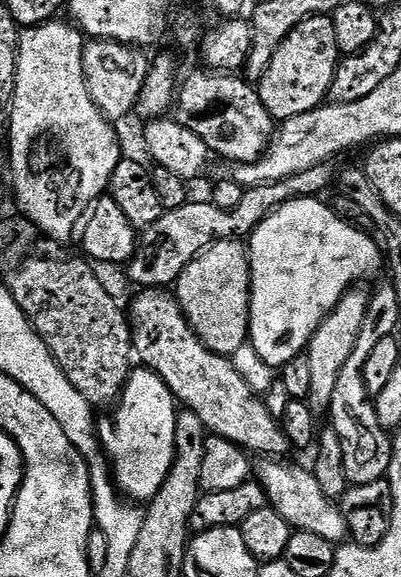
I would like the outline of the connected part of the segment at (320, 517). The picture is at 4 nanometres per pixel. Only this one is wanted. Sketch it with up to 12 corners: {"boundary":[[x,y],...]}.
{"boundary":[[255,466],[275,512],[296,531],[343,542],[350,521],[313,470]]}

